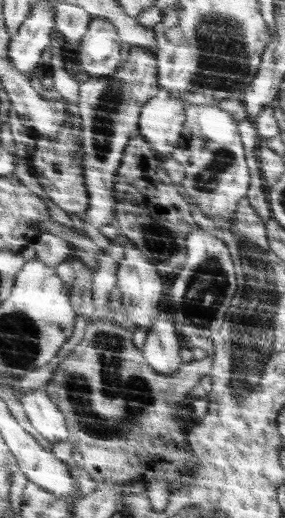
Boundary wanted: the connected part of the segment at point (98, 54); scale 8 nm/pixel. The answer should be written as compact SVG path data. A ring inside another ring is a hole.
M94 17L88 34L78 49L79 59L91 77L109 78L122 65L124 41L119 29L105 17Z

